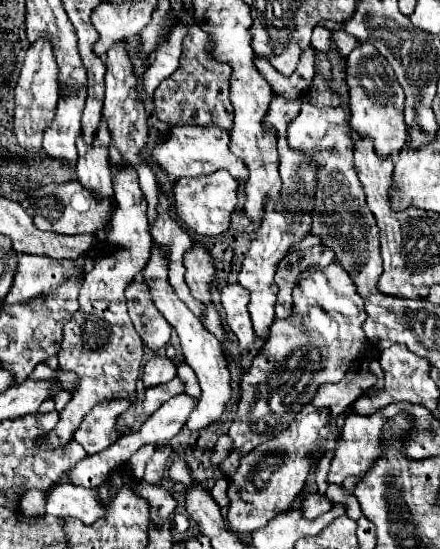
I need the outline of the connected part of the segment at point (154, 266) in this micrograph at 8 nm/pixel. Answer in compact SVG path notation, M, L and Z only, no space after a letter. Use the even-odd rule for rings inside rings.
M154 246L152 250L152 258L144 270L144 278L148 280L150 288L152 288L152 300L156 304L156 308L162 312L162 316L172 324L172 328L176 330L176 334L180 336L180 344L182 344L182 352L184 352L184 360L188 362L188 366L196 372L198 382L202 386L202 396L200 402L196 406L196 410L190 414L186 426L190 430L200 430L204 426L208 426L210 422L216 422L222 412L224 412L224 404L230 398L232 390L230 390L230 374L226 368L226 360L222 356L222 348L220 342L208 332L204 330L202 322L186 308L186 304L174 294L172 286L168 284L168 260L164 256L164 252Z

